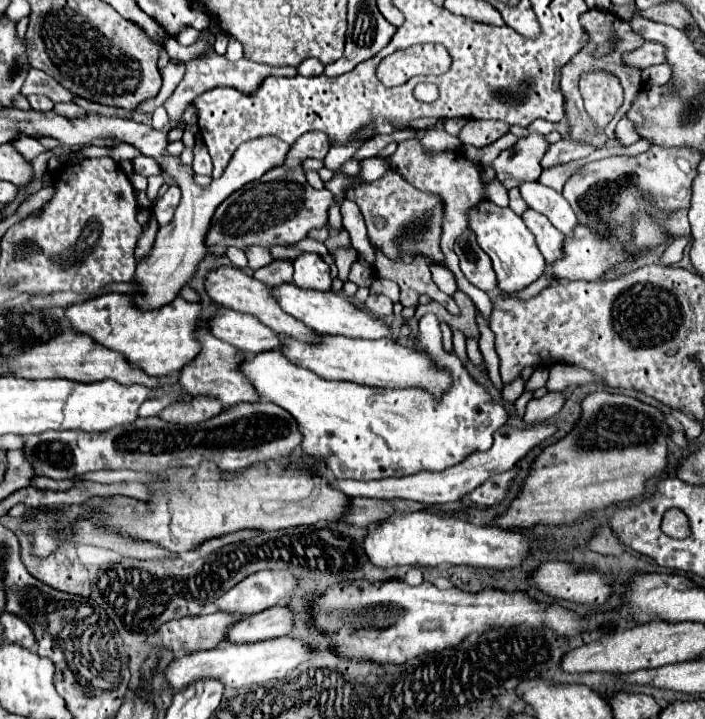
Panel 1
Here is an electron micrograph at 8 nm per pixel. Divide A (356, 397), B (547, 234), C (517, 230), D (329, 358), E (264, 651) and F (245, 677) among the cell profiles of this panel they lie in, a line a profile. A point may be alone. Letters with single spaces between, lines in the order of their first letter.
A
B
C
D
E F

